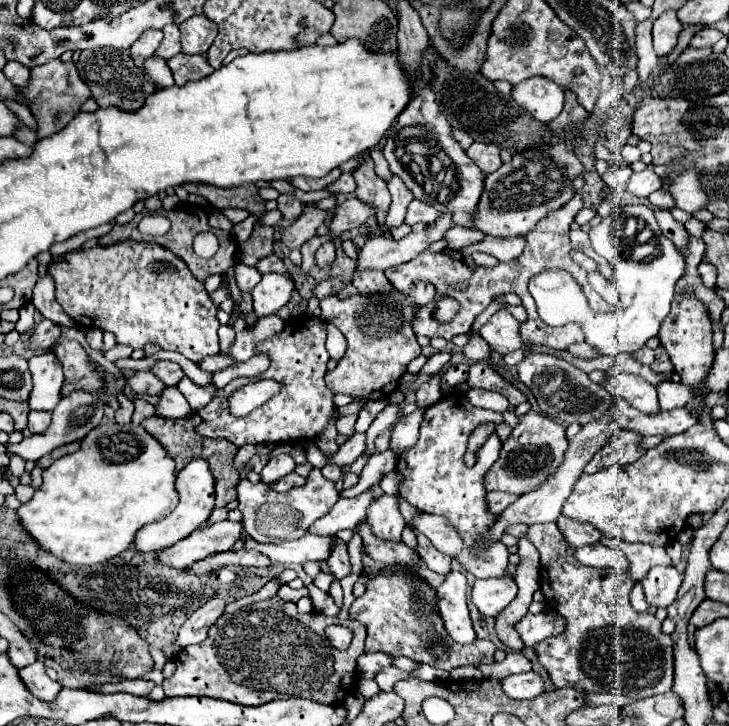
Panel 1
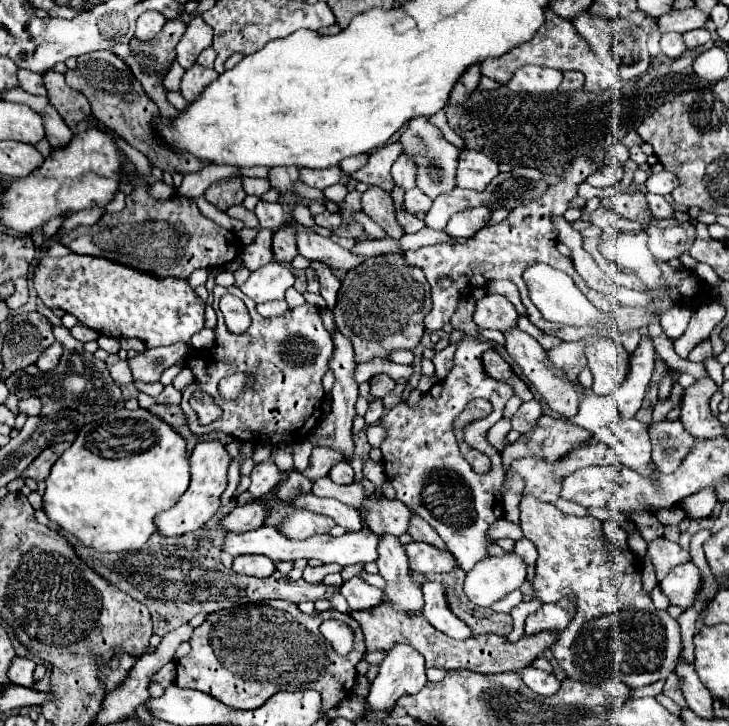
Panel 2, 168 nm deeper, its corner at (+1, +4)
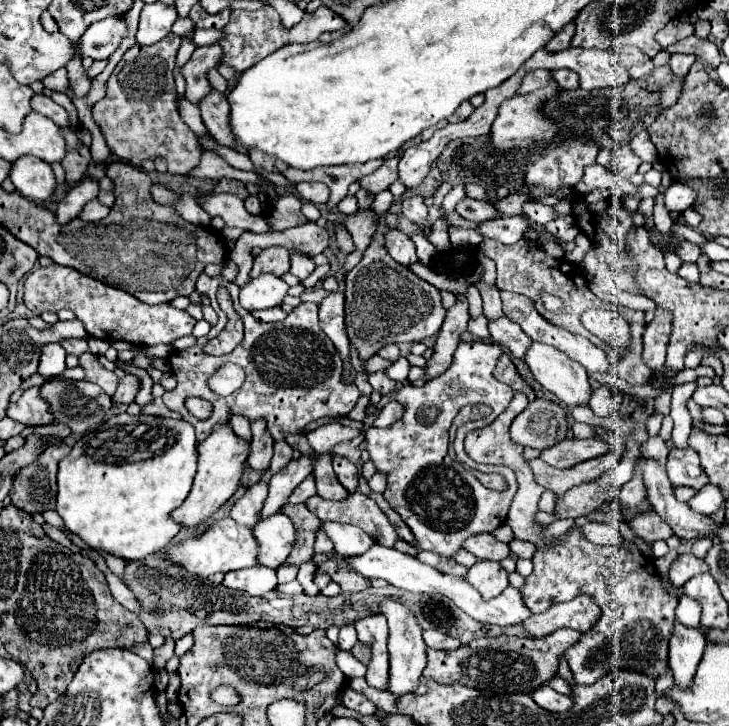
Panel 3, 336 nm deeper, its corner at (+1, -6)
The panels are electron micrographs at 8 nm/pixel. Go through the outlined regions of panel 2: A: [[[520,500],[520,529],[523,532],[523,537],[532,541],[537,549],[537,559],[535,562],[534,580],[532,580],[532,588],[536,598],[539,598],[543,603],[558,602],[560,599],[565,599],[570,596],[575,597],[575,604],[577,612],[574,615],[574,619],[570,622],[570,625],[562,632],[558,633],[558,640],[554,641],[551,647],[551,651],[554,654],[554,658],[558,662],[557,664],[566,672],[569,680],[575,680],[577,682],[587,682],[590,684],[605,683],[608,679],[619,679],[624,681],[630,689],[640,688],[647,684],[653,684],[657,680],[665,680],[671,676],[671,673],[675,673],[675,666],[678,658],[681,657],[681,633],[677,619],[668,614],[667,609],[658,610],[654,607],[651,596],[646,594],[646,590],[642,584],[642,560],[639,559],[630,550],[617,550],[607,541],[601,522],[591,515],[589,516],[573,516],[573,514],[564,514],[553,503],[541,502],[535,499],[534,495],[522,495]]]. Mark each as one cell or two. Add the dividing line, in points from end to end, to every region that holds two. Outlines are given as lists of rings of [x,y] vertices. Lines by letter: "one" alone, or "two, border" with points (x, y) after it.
A: one

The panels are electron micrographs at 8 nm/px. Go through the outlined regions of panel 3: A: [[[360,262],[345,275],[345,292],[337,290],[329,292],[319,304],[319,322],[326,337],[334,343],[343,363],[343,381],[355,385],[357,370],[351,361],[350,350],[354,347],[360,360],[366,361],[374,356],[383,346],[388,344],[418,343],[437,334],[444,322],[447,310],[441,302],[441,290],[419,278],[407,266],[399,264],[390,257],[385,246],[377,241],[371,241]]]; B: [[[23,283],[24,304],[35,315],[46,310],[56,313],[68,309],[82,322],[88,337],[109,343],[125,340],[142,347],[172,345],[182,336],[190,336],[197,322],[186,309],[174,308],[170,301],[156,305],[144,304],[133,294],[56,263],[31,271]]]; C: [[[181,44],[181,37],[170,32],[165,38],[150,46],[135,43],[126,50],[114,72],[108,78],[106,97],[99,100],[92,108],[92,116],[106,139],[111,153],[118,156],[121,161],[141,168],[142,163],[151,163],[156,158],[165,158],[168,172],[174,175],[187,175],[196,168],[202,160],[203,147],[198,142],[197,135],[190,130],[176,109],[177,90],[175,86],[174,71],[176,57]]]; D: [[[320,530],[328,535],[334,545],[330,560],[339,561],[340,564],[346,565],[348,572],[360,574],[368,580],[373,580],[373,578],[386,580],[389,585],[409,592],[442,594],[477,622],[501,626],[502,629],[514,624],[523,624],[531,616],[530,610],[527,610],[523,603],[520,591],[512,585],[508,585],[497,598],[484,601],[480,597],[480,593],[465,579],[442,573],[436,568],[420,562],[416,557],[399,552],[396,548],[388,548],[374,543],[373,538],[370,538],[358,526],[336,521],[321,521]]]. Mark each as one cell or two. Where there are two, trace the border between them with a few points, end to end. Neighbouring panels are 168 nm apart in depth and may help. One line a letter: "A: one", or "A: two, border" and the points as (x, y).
A: two, border (345, 292), (343, 305), (344, 329), (351, 346)
B: one
C: one
D: two, border (374, 543), (357, 554), (347, 556), (334, 551)

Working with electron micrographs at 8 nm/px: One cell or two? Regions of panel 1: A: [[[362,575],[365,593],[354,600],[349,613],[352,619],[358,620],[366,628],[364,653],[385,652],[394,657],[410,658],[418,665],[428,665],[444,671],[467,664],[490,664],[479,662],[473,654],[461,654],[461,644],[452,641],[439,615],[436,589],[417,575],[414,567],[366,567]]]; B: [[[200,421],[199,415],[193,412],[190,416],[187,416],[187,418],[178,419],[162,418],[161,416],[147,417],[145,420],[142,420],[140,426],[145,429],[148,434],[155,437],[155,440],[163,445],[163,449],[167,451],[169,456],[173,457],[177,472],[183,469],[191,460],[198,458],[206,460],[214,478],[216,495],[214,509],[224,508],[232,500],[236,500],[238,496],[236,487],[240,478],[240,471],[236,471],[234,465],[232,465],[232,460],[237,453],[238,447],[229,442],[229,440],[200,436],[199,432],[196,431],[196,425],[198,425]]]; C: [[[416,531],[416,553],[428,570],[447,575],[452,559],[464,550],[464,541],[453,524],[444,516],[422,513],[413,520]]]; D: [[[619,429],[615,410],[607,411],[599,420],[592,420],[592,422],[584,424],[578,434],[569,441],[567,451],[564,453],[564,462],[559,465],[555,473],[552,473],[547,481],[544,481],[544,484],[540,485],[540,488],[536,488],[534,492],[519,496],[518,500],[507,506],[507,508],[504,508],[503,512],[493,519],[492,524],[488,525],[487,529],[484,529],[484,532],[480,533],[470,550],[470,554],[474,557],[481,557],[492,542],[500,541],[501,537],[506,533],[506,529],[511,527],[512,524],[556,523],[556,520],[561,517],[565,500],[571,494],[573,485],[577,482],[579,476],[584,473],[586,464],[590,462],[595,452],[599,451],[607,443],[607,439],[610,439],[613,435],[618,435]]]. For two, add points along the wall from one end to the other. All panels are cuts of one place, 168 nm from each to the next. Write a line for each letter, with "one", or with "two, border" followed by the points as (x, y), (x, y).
A: one
B: one
C: two, border (416, 533), (422, 533), (442, 553), (451, 559)
D: one

